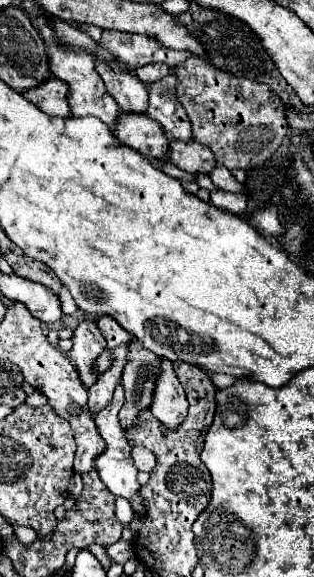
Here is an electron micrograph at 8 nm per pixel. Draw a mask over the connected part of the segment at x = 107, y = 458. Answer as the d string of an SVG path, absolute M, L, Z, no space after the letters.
M118 385L118 389L114 391L114 399L100 411L100 413L96 413L94 415L94 421L96 421L96 427L98 427L98 433L100 433L100 437L104 439L104 443L106 443L106 449L102 451L102 455L98 455L96 457L96 471L98 471L98 475L100 475L100 479L102 479L102 483L114 493L114 495L118 495L118 497L126 497L128 501L130 501L130 505L132 505L132 509L138 513L138 515L144 515L146 513L146 509L142 507L142 499L140 499L140 495L138 495L138 489L140 489L140 485L138 485L138 481L136 481L136 467L132 465L132 459L130 459L130 443L126 441L126 433L124 433L124 429L122 429L122 425L120 425L120 421L118 421L118 411L120 411L120 407L124 405L124 389L122 389L122 385Z

